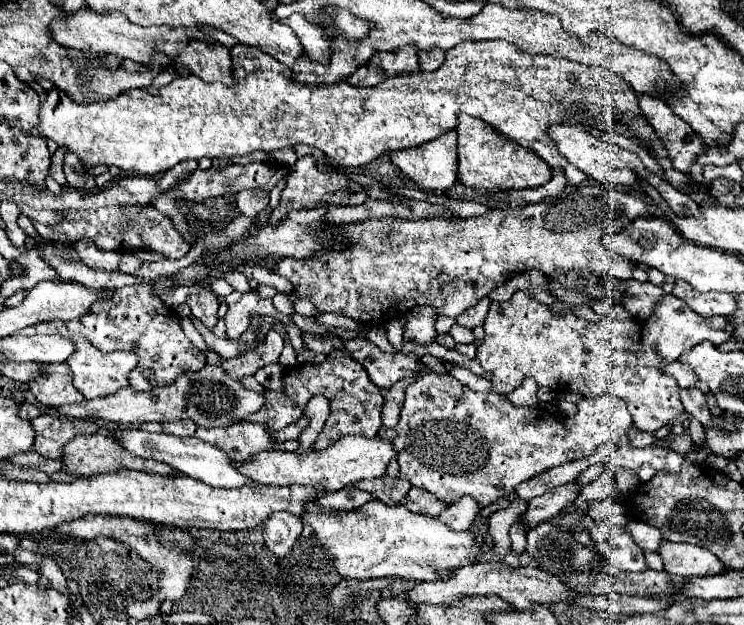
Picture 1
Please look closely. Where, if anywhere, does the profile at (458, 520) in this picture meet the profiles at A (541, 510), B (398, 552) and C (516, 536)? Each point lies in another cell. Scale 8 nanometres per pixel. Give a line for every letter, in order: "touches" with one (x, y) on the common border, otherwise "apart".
A: apart
B: touches (452, 528)
C: apart

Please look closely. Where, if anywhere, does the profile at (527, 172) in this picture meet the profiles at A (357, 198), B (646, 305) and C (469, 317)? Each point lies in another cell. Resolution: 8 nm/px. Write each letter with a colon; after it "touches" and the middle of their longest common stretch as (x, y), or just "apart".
A: apart
B: apart
C: apart

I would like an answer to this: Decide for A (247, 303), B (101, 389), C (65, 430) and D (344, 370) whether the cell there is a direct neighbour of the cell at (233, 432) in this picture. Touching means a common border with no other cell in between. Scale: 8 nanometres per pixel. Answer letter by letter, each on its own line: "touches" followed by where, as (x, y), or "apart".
A: apart
B: apart
C: apart
D: touches (259, 422)

